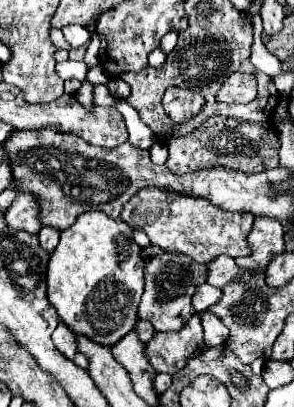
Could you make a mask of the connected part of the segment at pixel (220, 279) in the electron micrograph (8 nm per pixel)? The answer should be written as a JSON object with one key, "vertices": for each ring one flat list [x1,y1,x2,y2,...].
{"vertices":[[218,257,218,261,206,265,210,269,210,277,208,277,208,283,210,285,218,285,218,287,224,287,228,285,234,277,240,277,244,283,248,283,256,273,254,271,248,271,248,269,242,269,234,263,232,257]]}

